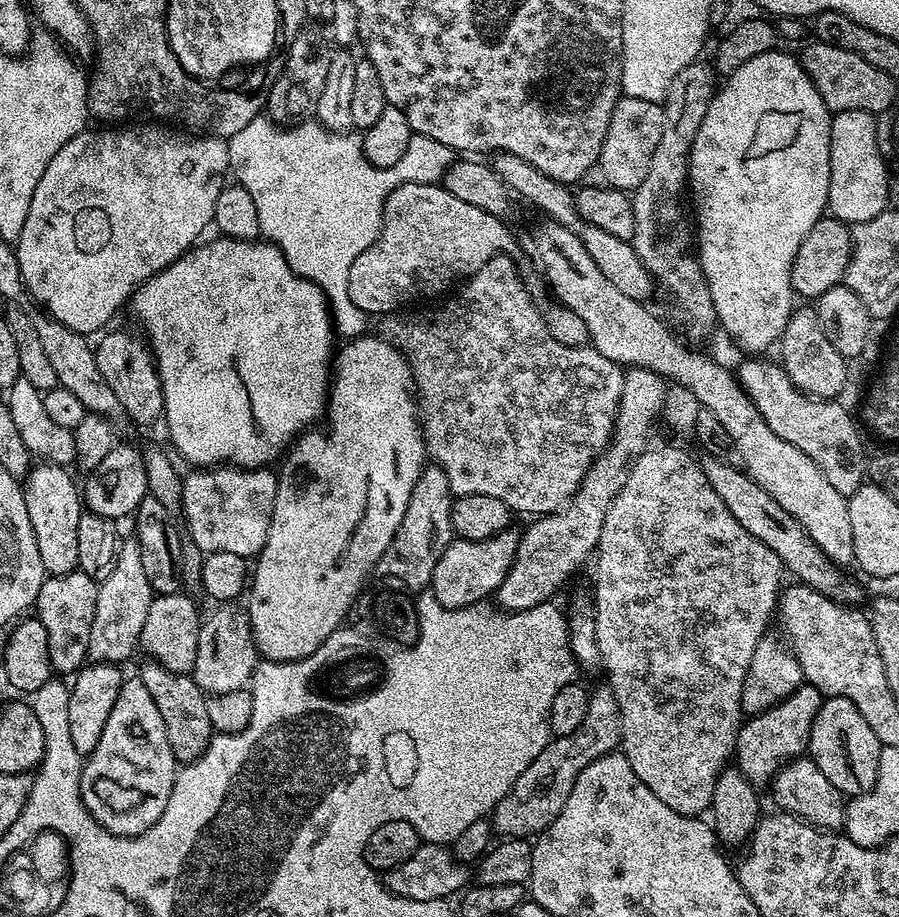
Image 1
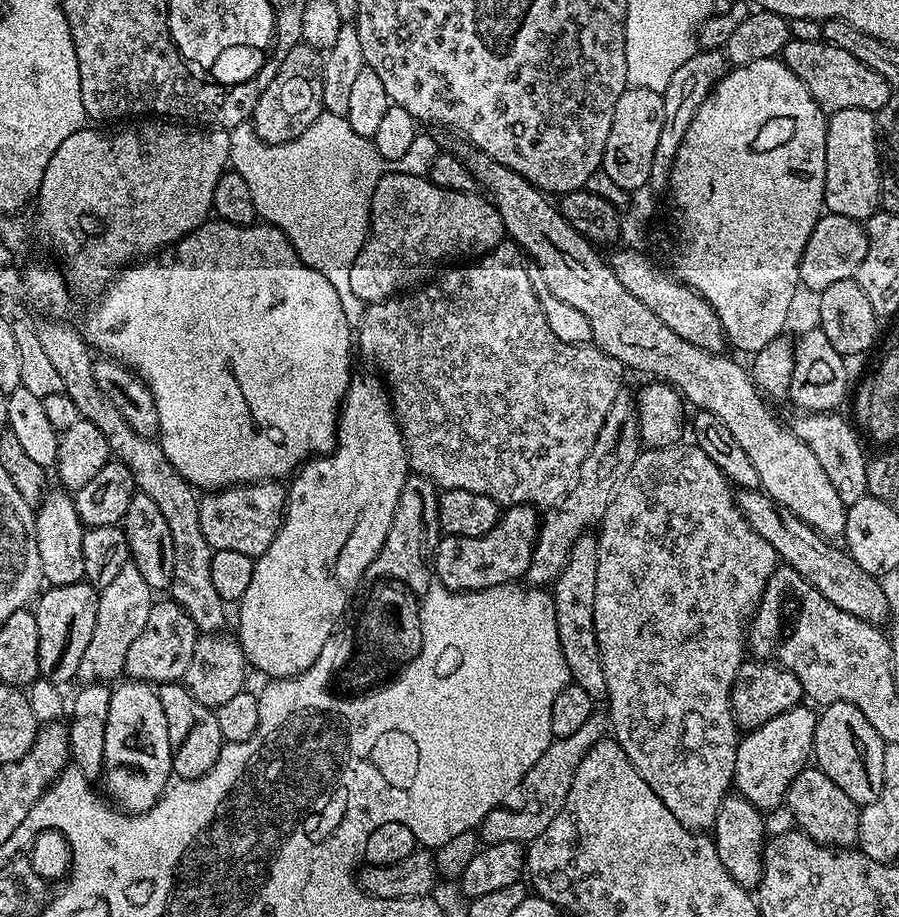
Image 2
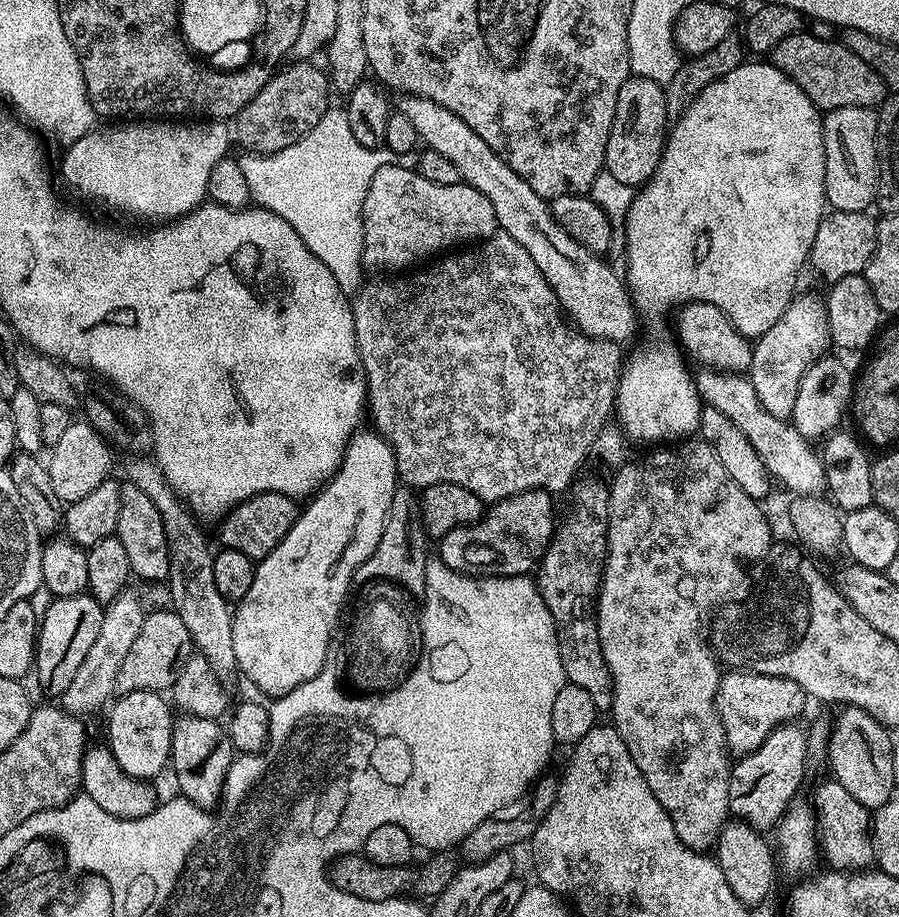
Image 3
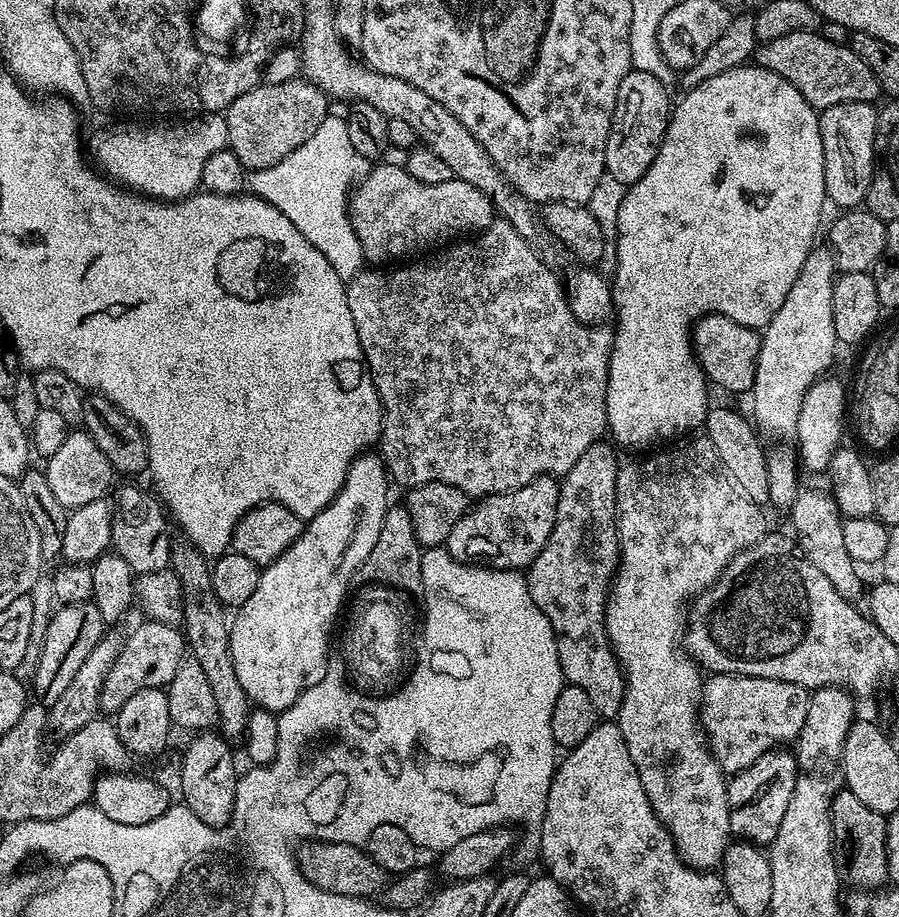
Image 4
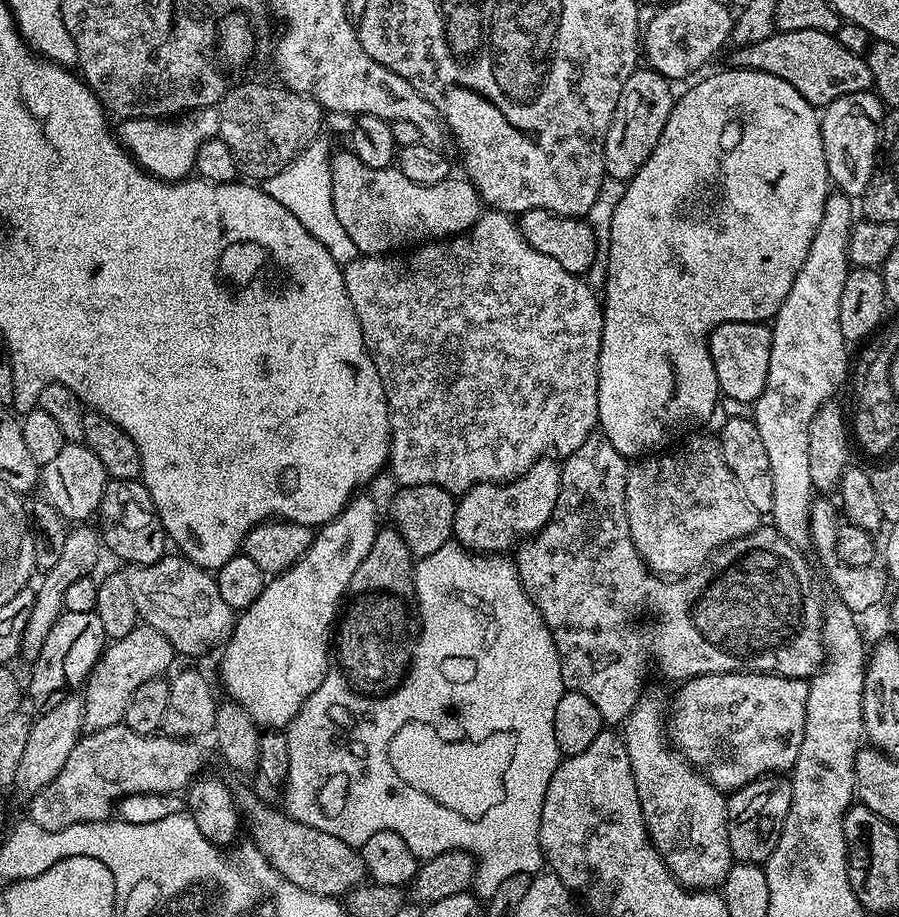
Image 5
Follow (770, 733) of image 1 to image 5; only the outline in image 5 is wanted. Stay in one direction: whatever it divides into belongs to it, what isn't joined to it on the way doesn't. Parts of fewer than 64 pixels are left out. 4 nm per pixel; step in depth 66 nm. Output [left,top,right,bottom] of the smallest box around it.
[727,774,792,865]

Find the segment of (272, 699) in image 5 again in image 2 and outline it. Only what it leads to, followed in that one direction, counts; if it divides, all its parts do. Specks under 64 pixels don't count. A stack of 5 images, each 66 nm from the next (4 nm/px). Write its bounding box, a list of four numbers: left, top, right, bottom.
[238,375,410,678]

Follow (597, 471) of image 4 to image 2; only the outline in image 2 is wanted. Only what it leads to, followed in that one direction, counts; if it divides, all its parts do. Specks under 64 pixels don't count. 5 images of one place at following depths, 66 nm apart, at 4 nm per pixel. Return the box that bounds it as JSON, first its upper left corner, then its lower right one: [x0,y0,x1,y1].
[550,534,608,702]

